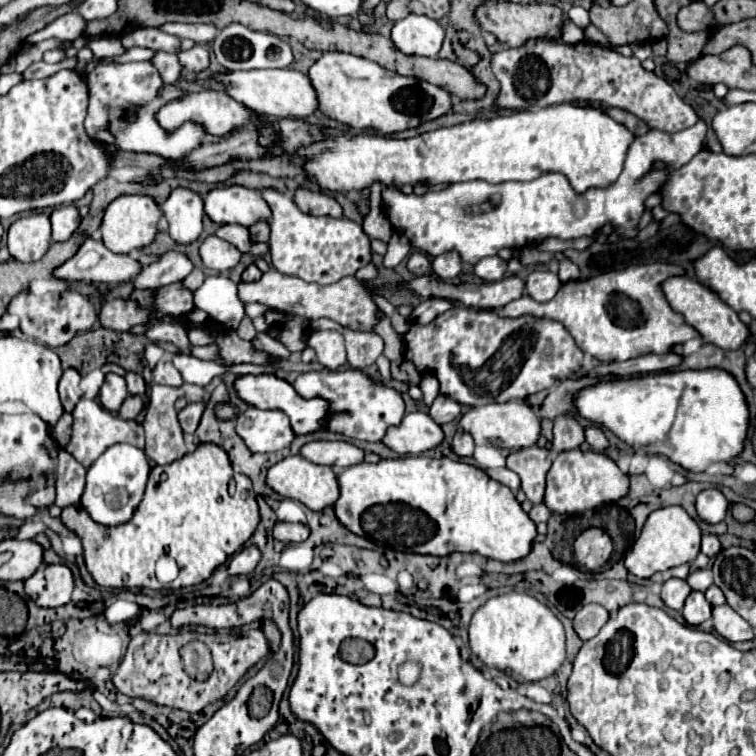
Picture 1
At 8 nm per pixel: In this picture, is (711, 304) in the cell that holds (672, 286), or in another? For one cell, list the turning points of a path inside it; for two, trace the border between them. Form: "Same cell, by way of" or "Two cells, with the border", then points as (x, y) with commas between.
Same cell, by way of (689, 293), (705, 293)

